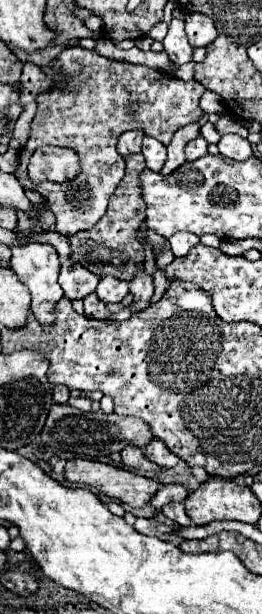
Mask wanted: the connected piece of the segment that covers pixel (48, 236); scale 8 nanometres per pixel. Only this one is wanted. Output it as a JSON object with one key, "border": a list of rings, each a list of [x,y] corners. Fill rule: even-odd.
{"border":[[[29,233],[29,235],[25,235],[25,237],[29,237],[29,239],[33,239],[35,243],[49,243],[49,245],[53,245],[55,247],[55,251],[59,253],[59,259],[61,261],[67,261],[69,259],[69,255],[71,255],[71,249],[69,249],[69,239],[67,237],[63,237],[63,235],[59,235],[59,233]]]}

